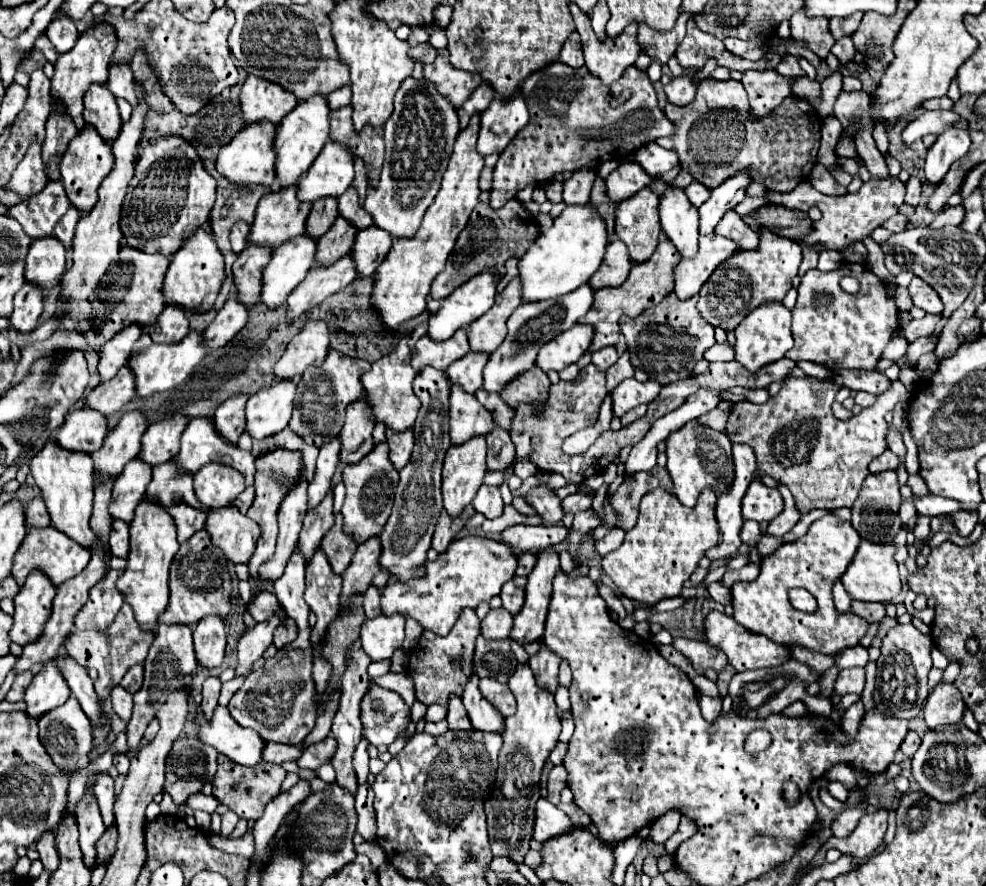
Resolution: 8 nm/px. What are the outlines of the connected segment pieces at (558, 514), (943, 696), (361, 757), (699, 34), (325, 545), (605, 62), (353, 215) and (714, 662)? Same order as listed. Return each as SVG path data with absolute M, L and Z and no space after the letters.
M538 470L536 478L538 478L538 486L526 494L526 502L536 510L544 526L556 526L564 516L562 500L554 494L552 488L548 488L548 478L550 478L548 472Z
M938 684L924 706L924 720L928 730L942 726L958 726L962 722L966 704L960 690L954 684Z
M362 734L360 744L356 746L356 752L354 752L354 758L352 758L358 784L364 784L364 782L366 782L366 776L368 776L368 760L370 760L370 758L368 758L366 748L368 748L368 742L366 742L366 738L364 738L364 734Z
M690 18L688 20L688 38L680 44L680 50L676 50L676 60L684 70L702 70L706 60L714 58L718 66L746 72L746 70L772 70L782 58L778 52L770 50L762 60L758 62L748 62L744 58L738 58L726 50L722 40L718 40L712 34L702 32L696 22Z
M340 512L336 514L336 522L334 522L332 530L328 530L328 534L324 536L324 542L320 544L320 548L326 554L334 574L342 574L350 566L352 554L356 552L356 542L352 542L352 538L342 534Z
M570 6L570 12L576 22L576 32L580 34L580 40L582 40L582 50L584 50L584 60L586 60L584 66L602 84L610 86L624 74L626 68L630 68L636 62L640 54L636 50L638 26L636 24L626 26L624 34L620 34L614 40L596 42L596 36L592 34L592 28L590 28L590 18L582 14L578 6Z
M348 188L346 194L342 194L338 198L338 214L348 220L352 226L356 226L358 230L364 230L368 226L372 226L372 218L368 218L366 210L358 204L358 198L356 198L356 190L354 188Z
M676 638L674 648L680 650L700 674L706 668L712 668L716 672L724 670L726 664L728 664L726 654L722 650L706 644L706 642L696 642L696 640L688 640L688 638Z

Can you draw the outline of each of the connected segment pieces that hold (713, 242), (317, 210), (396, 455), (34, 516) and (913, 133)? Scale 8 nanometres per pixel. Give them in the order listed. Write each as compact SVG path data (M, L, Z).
M718 234L710 236L700 236L700 250L696 258L692 260L682 260L676 266L676 296L680 300L688 300L694 294L700 292L704 282L710 278L710 274L730 256L740 252L742 248Z
M322 198L320 202L312 204L312 210L306 218L306 234L314 240L318 240L322 234L326 234L334 220L338 218L336 214L336 198Z
M386 430L386 442L390 448L390 462L394 464L396 470L402 470L408 464L414 446L412 432L408 430L408 434L396 434L394 430Z
M34 498L34 500L26 506L24 516L26 516L26 524L28 524L30 528L46 528L46 526L50 526L48 510L44 508L42 498Z
M934 110L934 112L924 112L916 120L912 120L904 132L902 138L906 144L912 144L914 140L926 136L926 134L942 134L942 130L952 128L952 122L958 120L960 116L954 114L952 110Z

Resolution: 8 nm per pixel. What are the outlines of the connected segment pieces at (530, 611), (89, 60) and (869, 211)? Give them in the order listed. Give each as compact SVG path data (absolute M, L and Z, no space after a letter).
M542 552L538 554L538 564L528 576L526 586L526 604L514 616L514 628L510 638L518 644L526 646L530 642L540 642L544 636L544 622L548 614L548 602L552 594L552 578L560 570L558 554L556 552Z
M104 22L104 24L96 26L96 28L88 28L84 34L80 34L76 46L68 54L60 54L60 58L58 58L56 66L54 66L56 74L52 78L52 102L60 104L64 108L64 112L72 118L76 130L84 128L82 98L84 98L86 90L92 84L106 84L106 80L108 80L108 66L110 66L114 48L116 48L114 28Z
M886 178L886 180L870 180L866 184L862 184L862 188L854 194L846 194L846 196L826 196L820 194L818 190L814 190L808 182L800 182L792 192L780 194L780 192L766 192L766 200L770 204L778 204L778 206L788 206L794 210L802 210L808 212L812 206L818 206L822 210L822 218L818 222L814 222L814 228L808 236L796 240L802 248L814 248L818 252L822 250L846 250L848 246L862 242L866 236L872 234L874 228L882 226L890 216L894 216L900 208L900 204L904 202L904 194L906 194L906 186L904 182L900 182L898 178Z

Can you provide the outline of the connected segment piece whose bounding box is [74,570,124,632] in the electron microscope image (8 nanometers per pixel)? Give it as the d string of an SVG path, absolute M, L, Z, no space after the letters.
M110 570L102 582L98 582L90 590L88 604L76 614L74 626L78 630L100 630L104 632L116 618L124 604L124 598L120 598L120 592L116 590L116 572Z

